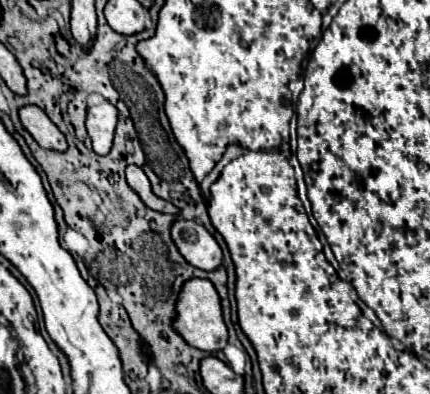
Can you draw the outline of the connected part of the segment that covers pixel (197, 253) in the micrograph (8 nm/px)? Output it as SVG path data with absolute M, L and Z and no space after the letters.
M175 220L171 224L171 240L181 256L195 268L215 270L221 264L223 252L215 238L195 220Z

